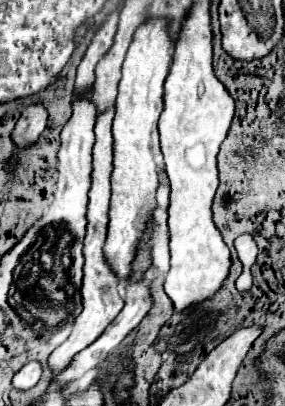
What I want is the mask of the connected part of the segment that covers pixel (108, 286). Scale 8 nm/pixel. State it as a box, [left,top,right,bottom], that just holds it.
[48,107,124,373]

